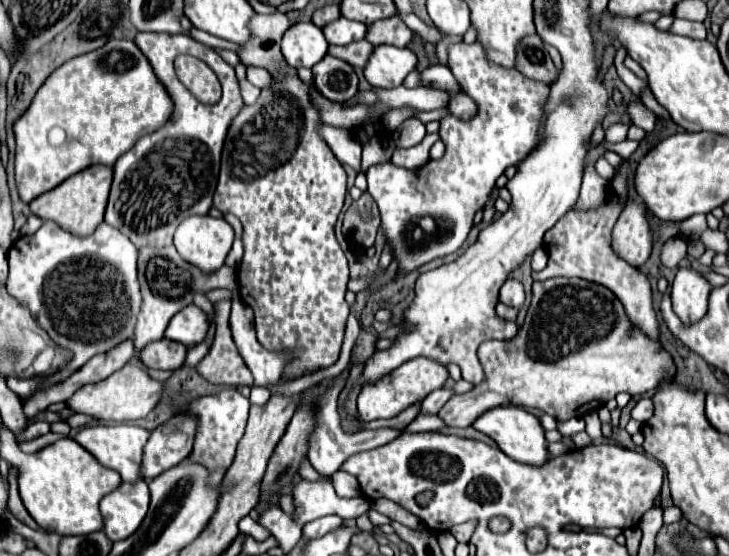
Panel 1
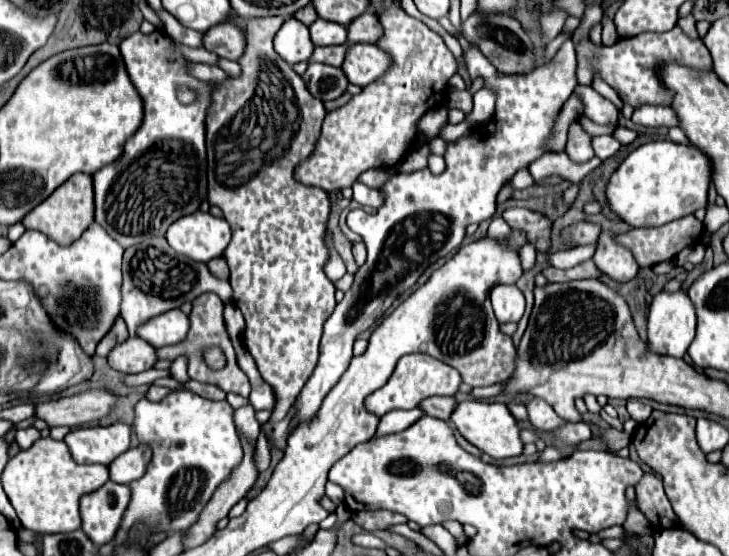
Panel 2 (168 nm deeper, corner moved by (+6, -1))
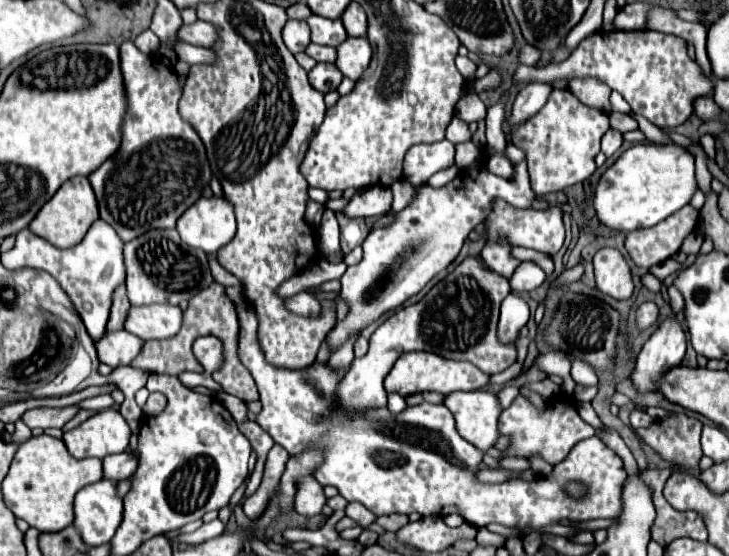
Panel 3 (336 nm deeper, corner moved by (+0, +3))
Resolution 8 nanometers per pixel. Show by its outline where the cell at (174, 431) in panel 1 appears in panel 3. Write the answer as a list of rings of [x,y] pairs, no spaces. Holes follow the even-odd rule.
[[[123,452],[123,454],[111,454],[103,460],[103,478],[109,480],[127,480],[137,472],[139,460],[133,452]]]

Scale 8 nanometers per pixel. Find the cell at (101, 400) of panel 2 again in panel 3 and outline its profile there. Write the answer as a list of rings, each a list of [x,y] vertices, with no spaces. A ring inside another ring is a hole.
[[[67,406],[67,408],[33,408],[27,410],[21,420],[29,428],[63,428],[81,408],[79,406]]]

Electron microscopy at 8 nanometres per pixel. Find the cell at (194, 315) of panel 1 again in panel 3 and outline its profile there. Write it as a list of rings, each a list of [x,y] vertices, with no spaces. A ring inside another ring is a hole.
[[[151,304],[143,308],[131,306],[125,320],[125,330],[141,336],[143,340],[165,340],[173,338],[183,326],[183,310],[179,306]]]

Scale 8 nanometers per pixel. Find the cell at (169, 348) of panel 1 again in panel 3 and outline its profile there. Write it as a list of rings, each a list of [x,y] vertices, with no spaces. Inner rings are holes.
[[[127,330],[119,332],[107,332],[103,340],[95,342],[99,360],[109,364],[111,368],[119,366],[129,366],[141,352],[143,340],[135,334],[129,334]]]

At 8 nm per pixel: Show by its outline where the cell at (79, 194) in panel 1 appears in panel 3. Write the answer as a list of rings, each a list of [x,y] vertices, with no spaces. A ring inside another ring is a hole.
[[[73,176],[71,180],[67,180],[67,184],[63,184],[63,188],[59,188],[59,192],[37,212],[35,220],[29,224],[29,230],[45,240],[49,240],[51,244],[55,244],[57,248],[69,248],[75,246],[83,240],[83,236],[87,234],[89,226],[99,218],[97,212],[97,200],[93,194],[93,188],[87,180],[87,176]]]

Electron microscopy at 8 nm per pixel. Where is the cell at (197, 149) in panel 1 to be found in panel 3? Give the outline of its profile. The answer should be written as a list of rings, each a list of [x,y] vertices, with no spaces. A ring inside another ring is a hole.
[[[131,40],[121,44],[121,68],[129,102],[127,116],[123,120],[121,148],[113,158],[103,162],[101,168],[89,176],[89,182],[97,192],[95,196],[99,202],[101,218],[115,228],[123,242],[131,242],[133,238],[153,228],[175,228],[177,218],[203,196],[203,188],[211,180],[211,168],[199,134],[179,114],[177,106],[181,100],[183,86],[179,84],[177,74],[165,64],[161,64],[161,60],[153,54],[141,52]]]

